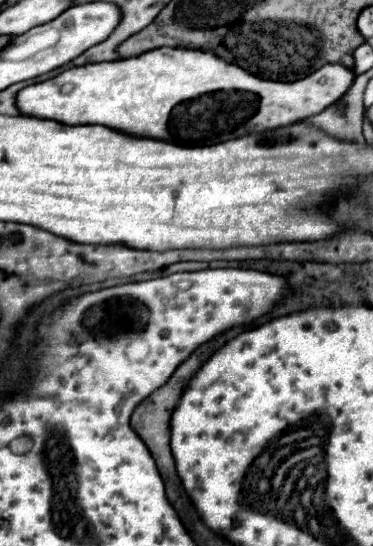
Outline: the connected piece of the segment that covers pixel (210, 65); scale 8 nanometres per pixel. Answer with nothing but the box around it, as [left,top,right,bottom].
[16,48,354,146]

